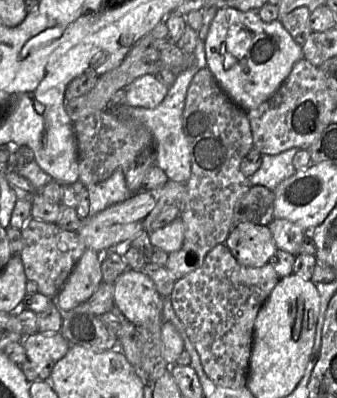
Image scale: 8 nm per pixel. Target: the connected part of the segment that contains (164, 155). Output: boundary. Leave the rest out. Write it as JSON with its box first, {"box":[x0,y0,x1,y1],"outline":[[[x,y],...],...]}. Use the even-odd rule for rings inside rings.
{"box":[113,38,207,183],"outline":[[[198,38],[194,49],[194,61],[192,65],[176,75],[173,85],[169,88],[163,101],[155,108],[142,108],[134,106],[113,107],[113,110],[123,119],[132,119],[143,125],[153,135],[155,151],[157,153],[155,165],[161,168],[168,179],[177,183],[187,183],[191,176],[191,154],[188,142],[182,128],[182,114],[188,86],[194,75],[202,68],[207,67],[205,57],[205,44]]]}

